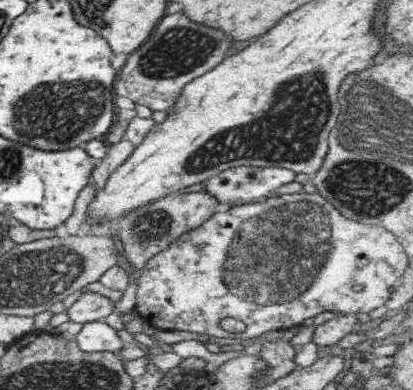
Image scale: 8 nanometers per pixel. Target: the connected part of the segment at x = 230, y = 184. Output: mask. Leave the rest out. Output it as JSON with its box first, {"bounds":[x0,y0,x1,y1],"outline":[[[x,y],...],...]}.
{"bounds":[201,166,295,206],"outline":[[[239,166],[223,170],[220,174],[209,177],[209,180],[201,183],[204,189],[201,192],[209,194],[229,206],[236,204],[255,203],[261,199],[270,197],[280,186],[289,184],[294,180],[295,173],[283,168],[264,168],[261,166]]]}

